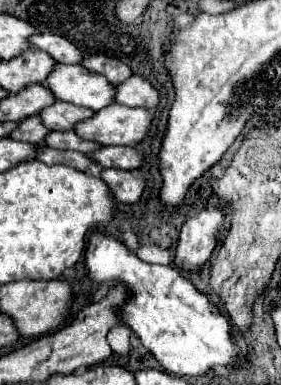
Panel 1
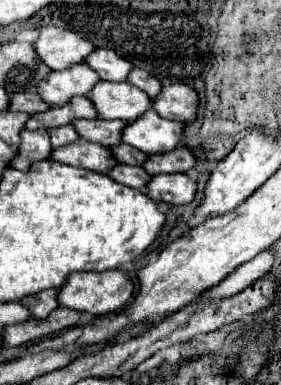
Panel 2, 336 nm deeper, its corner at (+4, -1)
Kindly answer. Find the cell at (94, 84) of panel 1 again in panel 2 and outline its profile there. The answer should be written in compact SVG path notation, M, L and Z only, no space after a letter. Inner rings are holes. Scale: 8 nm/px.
M99 82L89 94L97 112L105 120L137 120L151 106L153 98L127 82Z

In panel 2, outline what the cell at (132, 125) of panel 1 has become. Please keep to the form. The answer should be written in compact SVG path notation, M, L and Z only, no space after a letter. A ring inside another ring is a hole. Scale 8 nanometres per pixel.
M149 110L135 122L127 124L123 132L123 142L145 154L161 154L181 144L183 128L185 124L165 120L155 110Z

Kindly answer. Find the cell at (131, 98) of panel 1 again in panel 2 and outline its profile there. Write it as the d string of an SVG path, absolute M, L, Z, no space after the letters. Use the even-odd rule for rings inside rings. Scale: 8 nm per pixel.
M187 84L165 86L163 92L153 100L153 110L167 118L179 122L193 122L199 110L199 94Z

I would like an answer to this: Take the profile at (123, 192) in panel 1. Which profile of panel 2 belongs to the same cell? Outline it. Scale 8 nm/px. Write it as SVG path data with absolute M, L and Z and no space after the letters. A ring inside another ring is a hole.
M157 174L151 178L147 186L149 198L167 204L189 204L195 198L197 182L191 180L187 174Z

